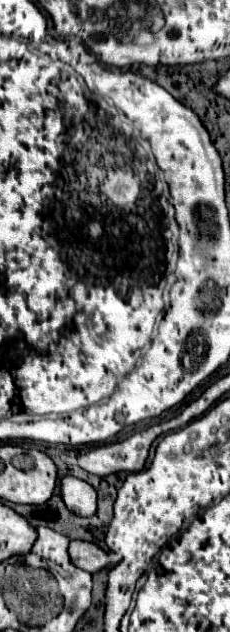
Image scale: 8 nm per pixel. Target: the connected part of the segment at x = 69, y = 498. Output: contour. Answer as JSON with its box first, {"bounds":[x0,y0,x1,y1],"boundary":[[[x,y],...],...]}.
{"bounds":[61,477,97,517],"boundary":[[[63,477],[61,479],[61,495],[69,511],[81,517],[91,517],[97,513],[97,493],[95,489],[77,477]]]}

